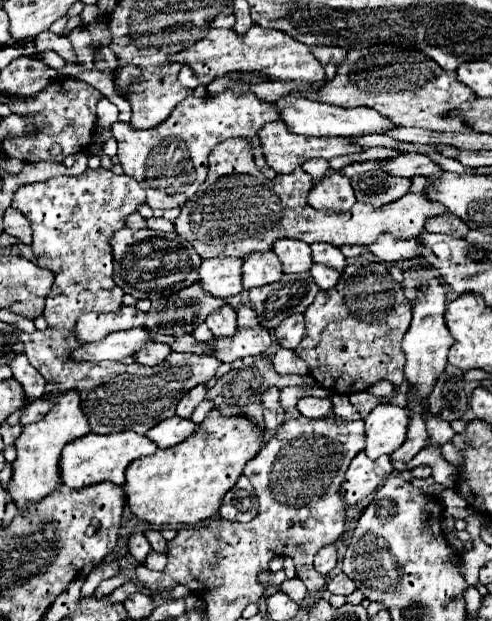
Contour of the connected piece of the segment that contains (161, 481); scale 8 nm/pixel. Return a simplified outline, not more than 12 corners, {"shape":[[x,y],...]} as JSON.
{"shape":[[213,410],[195,436],[127,466],[149,524],[213,518],[263,432]]}

